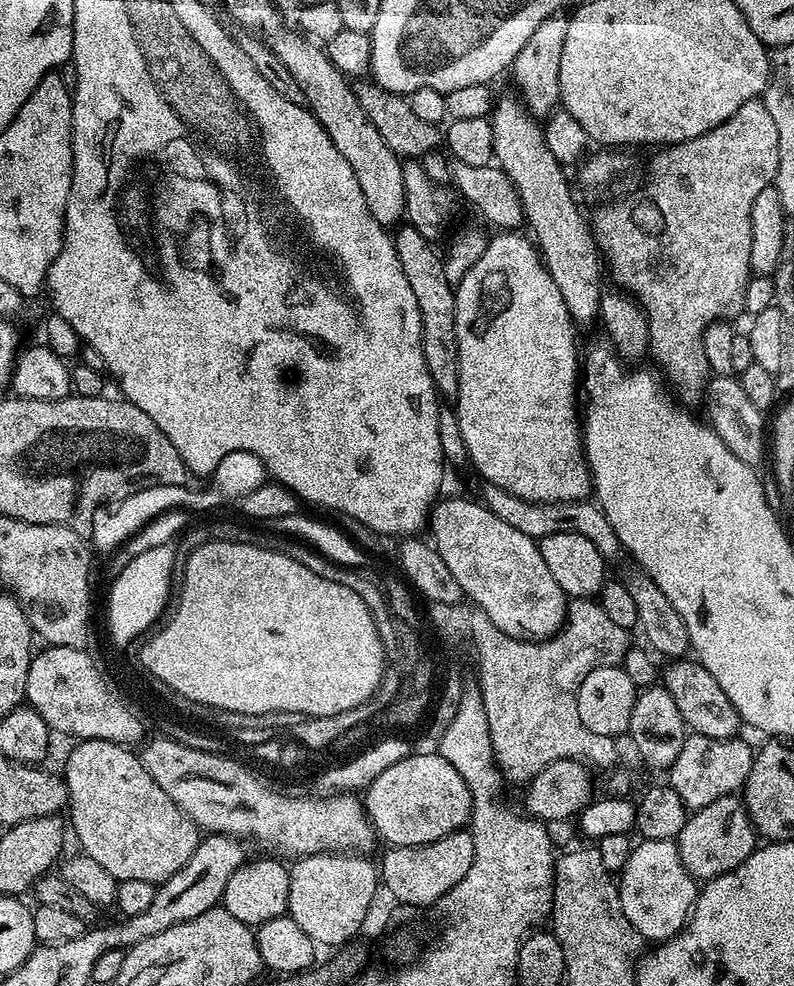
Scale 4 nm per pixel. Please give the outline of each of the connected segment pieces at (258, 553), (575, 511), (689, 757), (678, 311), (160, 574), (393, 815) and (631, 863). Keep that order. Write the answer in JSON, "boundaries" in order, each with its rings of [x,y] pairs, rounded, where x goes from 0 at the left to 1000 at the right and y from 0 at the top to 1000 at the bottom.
{"boundaries":[[[[271,548],[249,554],[237,563],[237,569],[229,573],[229,580],[232,585],[225,589],[229,602],[220,610],[222,622],[218,623],[217,630],[176,661],[176,669],[190,689],[203,690],[214,701],[247,710],[259,717],[301,723],[307,728],[332,728],[339,724],[353,722],[373,722],[375,725],[388,726],[431,724],[431,720],[441,720],[461,712],[471,704],[486,678],[485,653],[479,650],[479,640],[461,611],[456,611],[456,606],[451,606],[446,598],[426,590],[416,590],[395,582],[395,578],[385,578],[380,570],[370,570],[370,566],[348,559],[346,556],[326,556],[319,552],[291,552],[288,548]]],[[[611,490],[607,510],[627,525],[637,528],[639,532],[647,533],[656,542],[662,542],[673,549],[679,550],[693,542],[733,542],[733,546],[743,546],[748,554],[753,554],[753,562],[763,566],[782,563],[783,557],[778,542],[773,542],[773,533],[763,529],[763,521],[756,512],[744,506],[719,507],[718,509],[693,509],[691,511],[669,511],[666,507],[652,505],[627,493]]],[[[880,744],[863,745],[859,762],[849,769],[846,778],[840,780],[839,794],[854,801],[854,809],[869,822],[894,817],[904,809],[931,804],[945,785],[950,766],[948,756],[942,756],[933,748],[906,751]]],[[[953,99],[940,103],[935,108],[929,108],[929,112],[924,112],[924,116],[919,116],[919,120],[914,120],[914,124],[909,124],[904,128],[899,128],[899,132],[889,132],[889,136],[884,136],[879,140],[869,140],[864,144],[858,146],[848,146],[845,148],[838,149],[835,152],[827,153],[831,154],[826,158],[826,163],[816,170],[816,184],[807,189],[802,195],[796,195],[792,199],[786,199],[782,203],[771,203],[767,207],[761,207],[756,212],[752,213],[747,219],[743,219],[743,230],[751,241],[751,251],[758,261],[759,267],[763,269],[763,276],[771,279],[771,284],[777,293],[785,294],[791,297],[792,300],[797,301],[806,307],[806,311],[816,317],[816,356],[820,363],[826,364],[825,372],[830,374],[834,378],[835,384],[841,385],[846,390],[844,390],[845,397],[850,399],[853,403],[863,411],[873,412],[872,410],[883,409],[884,399],[888,397],[889,390],[894,384],[894,374],[892,368],[889,367],[889,359],[887,358],[887,340],[889,339],[889,331],[894,331],[901,325],[914,325],[918,327],[926,326],[927,319],[933,319],[937,316],[937,303],[940,302],[940,290],[942,289],[945,281],[948,279],[947,271],[945,270],[945,212],[950,209],[950,203],[955,201],[955,197],[960,193],[965,193],[977,181],[977,173],[980,172],[980,128],[975,128],[975,119],[970,117],[970,112],[965,112],[961,100]]],[[[219,550],[205,551],[176,562],[142,587],[136,606],[136,643],[178,646],[202,625],[215,603],[215,586],[222,578],[222,555]]],[[[548,762],[529,763],[525,767],[524,764],[516,765],[506,769],[506,773],[496,773],[491,781],[476,785],[476,789],[471,789],[471,793],[463,796],[456,814],[463,831],[474,841],[475,849],[485,857],[501,860],[547,854],[562,846],[581,843],[594,827],[594,806],[587,793],[582,793],[582,785],[577,785],[577,781],[572,781],[572,777],[567,777],[567,773],[562,773],[562,769]]],[[[806,852],[797,859],[793,870],[788,870],[788,878],[778,886],[778,900],[783,927],[788,927],[802,950],[811,952],[812,949],[814,952],[821,953],[820,955],[835,955],[858,945],[872,928],[879,908],[879,894],[866,885],[864,878],[859,878],[850,852]]]]}

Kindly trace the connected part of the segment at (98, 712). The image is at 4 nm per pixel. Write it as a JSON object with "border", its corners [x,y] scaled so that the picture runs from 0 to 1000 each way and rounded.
{"border":[[[72,653],[52,658],[52,661],[49,658],[42,664],[38,671],[30,704],[34,713],[48,724],[53,724],[67,743],[96,746],[91,748],[97,752],[137,751],[157,757],[175,756],[183,749],[184,734],[173,734],[151,713],[147,713],[127,689],[127,674],[111,659]]]}

